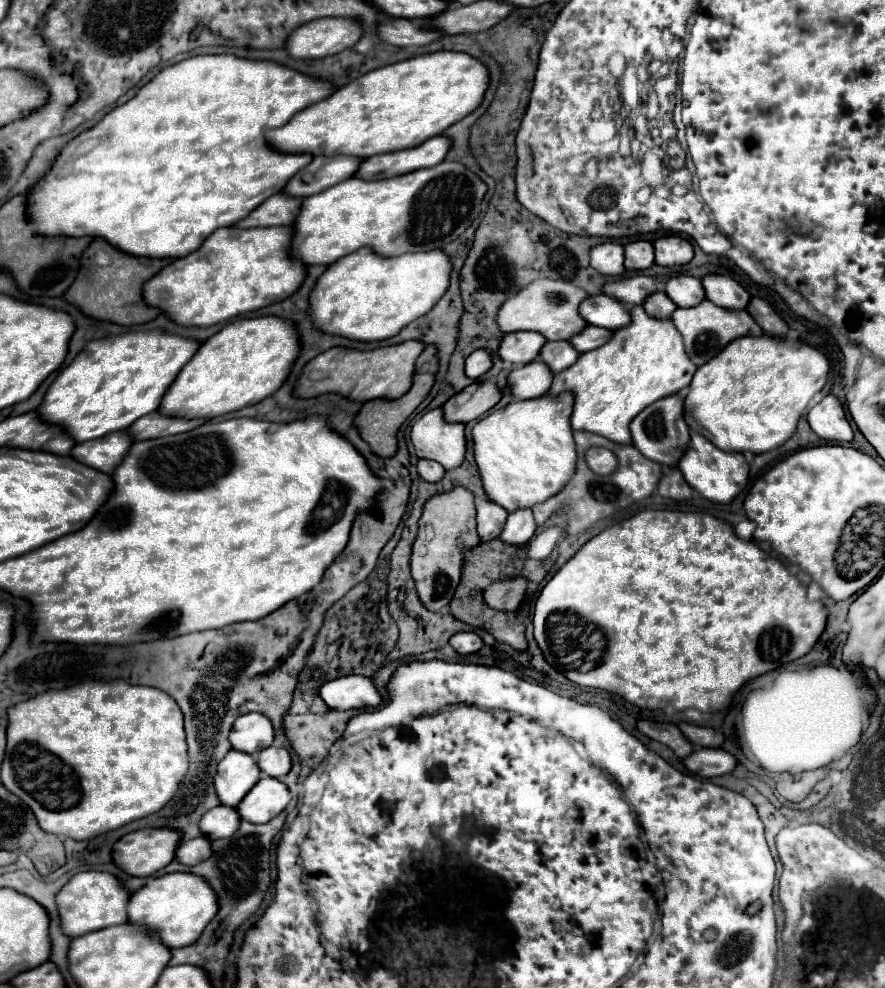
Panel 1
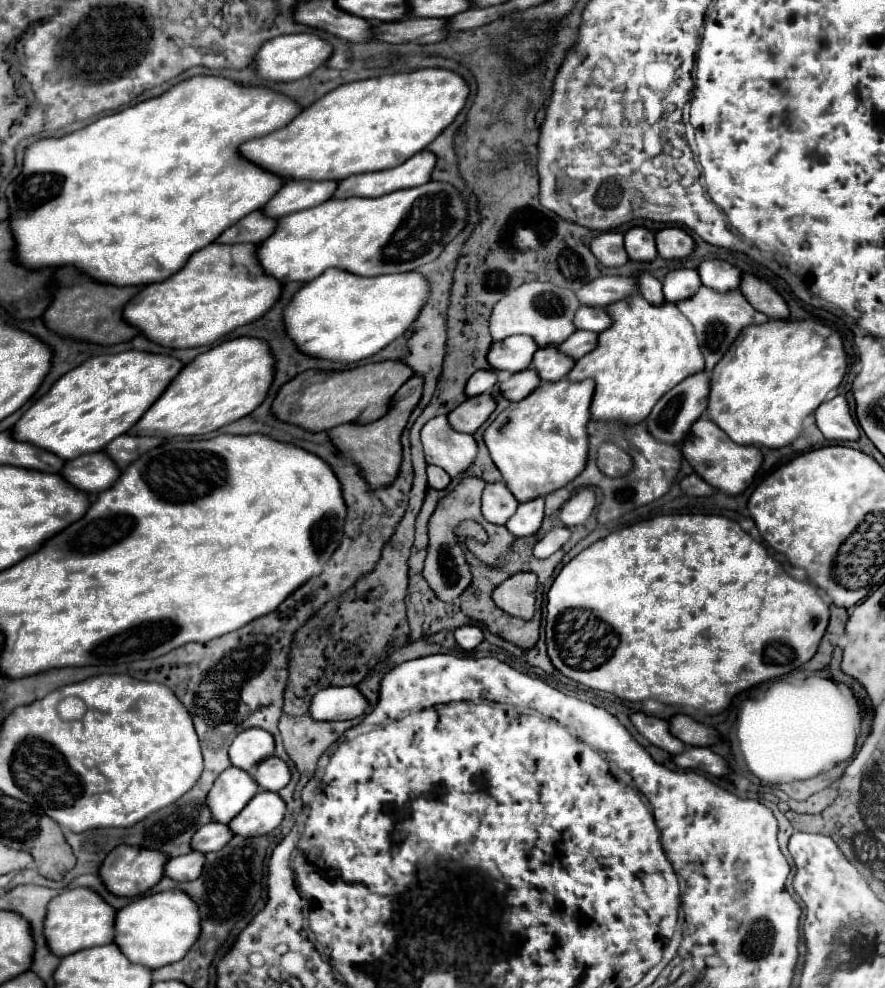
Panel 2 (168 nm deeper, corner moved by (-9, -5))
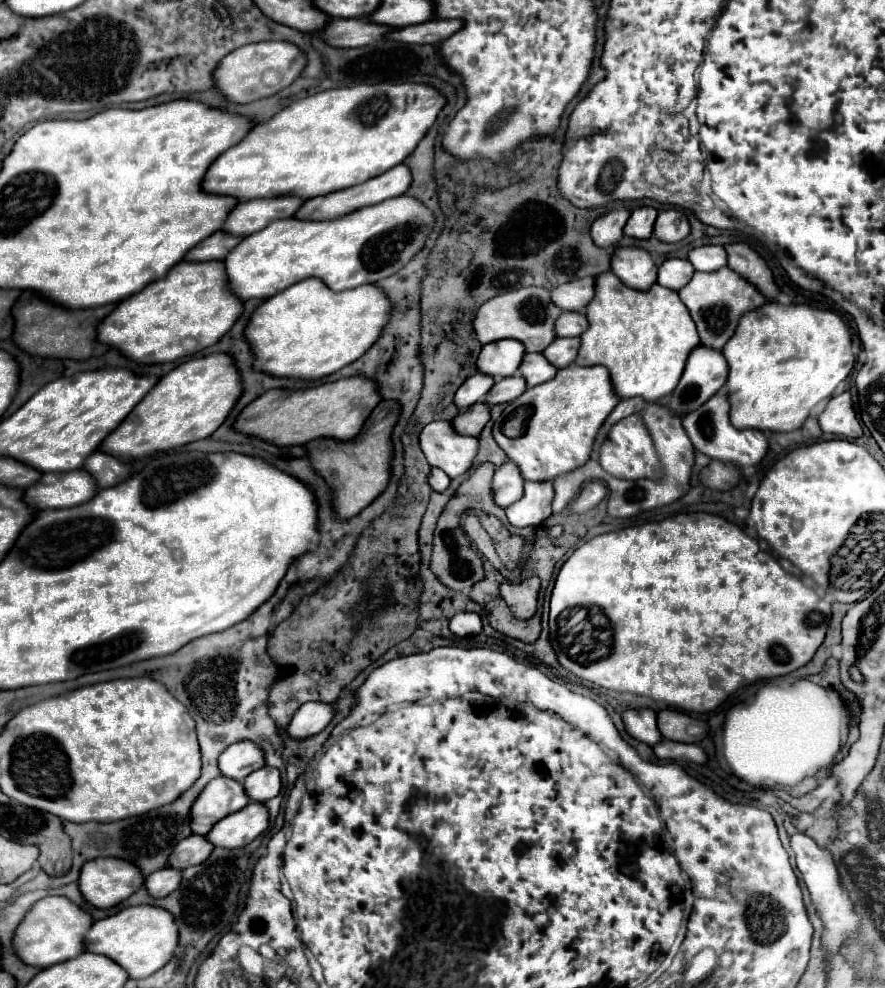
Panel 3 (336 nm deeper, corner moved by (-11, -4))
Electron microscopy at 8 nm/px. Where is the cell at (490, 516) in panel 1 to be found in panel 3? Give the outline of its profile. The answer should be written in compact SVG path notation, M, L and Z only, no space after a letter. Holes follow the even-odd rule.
M505 462L501 468L495 470L493 484L491 484L491 494L493 500L499 508L509 508L523 496L523 484L525 480L517 472L513 462Z

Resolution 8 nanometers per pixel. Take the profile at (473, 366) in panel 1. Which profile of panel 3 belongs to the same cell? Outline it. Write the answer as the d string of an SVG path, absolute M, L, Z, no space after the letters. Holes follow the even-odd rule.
M477 372L475 376L467 378L465 384L457 390L455 394L455 404L463 410L469 408L475 402L481 402L485 398L485 394L491 390L491 386L495 384L495 380L483 372Z

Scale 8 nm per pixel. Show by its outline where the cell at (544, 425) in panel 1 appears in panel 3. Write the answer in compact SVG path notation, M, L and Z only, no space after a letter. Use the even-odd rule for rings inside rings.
M571 364L559 370L553 380L529 388L511 402L511 408L529 408L523 436L507 438L501 434L499 424L495 424L493 438L525 480L549 482L561 474L581 468L589 460L597 430L617 402L619 400L613 400L613 392L609 392L609 372L605 372L605 368L577 368Z

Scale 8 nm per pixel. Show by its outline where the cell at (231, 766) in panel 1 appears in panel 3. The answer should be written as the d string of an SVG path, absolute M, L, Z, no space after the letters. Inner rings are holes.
M217 776L211 780L193 804L193 832L207 834L221 818L245 808L249 796L241 782Z

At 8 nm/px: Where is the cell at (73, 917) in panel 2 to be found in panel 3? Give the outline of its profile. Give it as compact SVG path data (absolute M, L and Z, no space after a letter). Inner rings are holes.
M47 896L39 900L31 912L25 916L21 926L15 932L15 948L17 956L31 966L47 968L71 958L77 958L87 950L85 934L93 926L93 916L85 912L81 906L71 902L65 896Z

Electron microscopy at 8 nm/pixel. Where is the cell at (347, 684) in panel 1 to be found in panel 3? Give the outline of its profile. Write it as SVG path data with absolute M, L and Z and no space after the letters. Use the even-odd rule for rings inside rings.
M309 702L297 710L287 728L289 732L293 732L293 736L313 736L321 732L321 728L325 728L333 718L335 718L333 704Z

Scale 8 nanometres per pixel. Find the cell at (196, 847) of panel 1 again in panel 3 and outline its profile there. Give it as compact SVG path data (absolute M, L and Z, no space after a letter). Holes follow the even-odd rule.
M165 866L165 868L161 868L161 870L157 870L157 872L153 872L153 874L147 876L145 888L149 890L151 896L163 898L163 896L167 896L169 892L173 892L173 888L179 888L179 884L181 884L181 874L183 874L181 870Z

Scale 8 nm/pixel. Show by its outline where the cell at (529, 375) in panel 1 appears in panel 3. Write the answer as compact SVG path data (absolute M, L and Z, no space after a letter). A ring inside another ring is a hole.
M515 374L515 376L509 376L509 378L499 378L495 382L495 386L491 388L491 392L483 398L483 402L487 402L489 406L503 404L503 402L513 402L525 390L527 390L527 382L523 380L521 374Z

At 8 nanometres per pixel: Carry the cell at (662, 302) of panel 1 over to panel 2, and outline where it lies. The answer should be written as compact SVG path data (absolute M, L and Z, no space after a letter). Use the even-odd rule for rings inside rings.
M641 271L637 273L635 281L639 281L639 293L651 303L651 305L661 305L665 301L663 291L661 291L661 281L657 281L651 273Z

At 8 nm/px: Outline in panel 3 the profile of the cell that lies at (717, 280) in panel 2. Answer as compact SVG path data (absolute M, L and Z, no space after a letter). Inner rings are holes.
M701 246L689 252L689 262L697 272L717 272L727 266L727 252L723 246Z

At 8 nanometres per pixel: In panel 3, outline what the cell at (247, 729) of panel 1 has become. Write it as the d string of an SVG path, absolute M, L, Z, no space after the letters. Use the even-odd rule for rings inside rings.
M239 740L219 756L221 774L239 782L243 782L245 776L263 766L265 766L265 752L251 740Z

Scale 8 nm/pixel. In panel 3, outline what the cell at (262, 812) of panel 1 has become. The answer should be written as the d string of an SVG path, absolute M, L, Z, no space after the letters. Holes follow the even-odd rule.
M249 802L243 810L229 814L209 832L209 842L223 848L241 848L251 844L269 828L269 810L263 802Z

